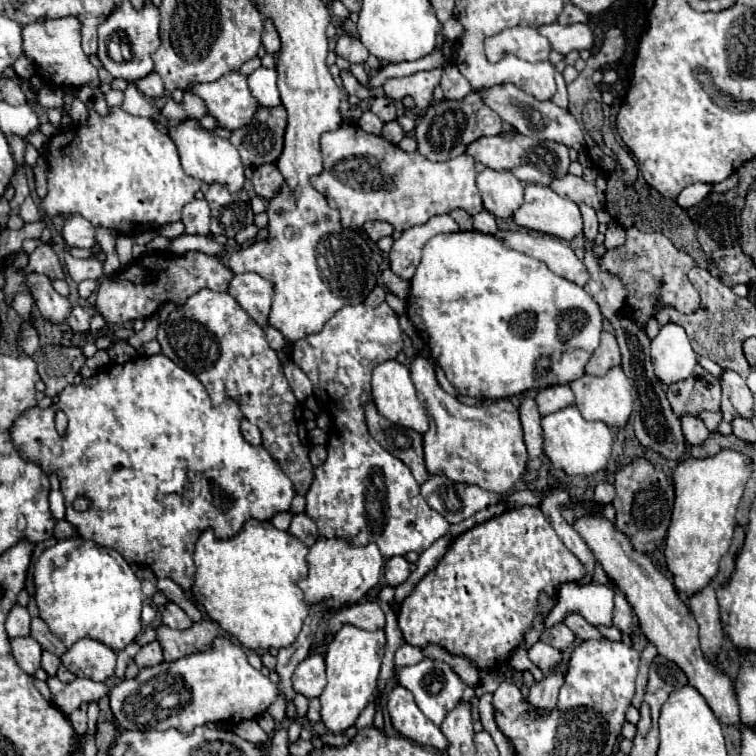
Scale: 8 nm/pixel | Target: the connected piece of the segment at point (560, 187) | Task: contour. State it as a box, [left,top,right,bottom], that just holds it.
[550,173,604,209]

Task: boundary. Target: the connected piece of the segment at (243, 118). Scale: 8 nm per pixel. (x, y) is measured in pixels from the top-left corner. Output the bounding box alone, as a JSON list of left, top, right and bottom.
[188,71,258,131]

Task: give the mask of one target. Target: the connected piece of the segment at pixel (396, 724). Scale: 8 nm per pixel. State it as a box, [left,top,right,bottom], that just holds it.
[388,685,448,749]

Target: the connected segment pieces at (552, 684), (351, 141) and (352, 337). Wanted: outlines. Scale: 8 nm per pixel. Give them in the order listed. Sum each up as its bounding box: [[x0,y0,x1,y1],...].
[[528,673,564,713],[310,123,482,233],[292,303,450,559]]

